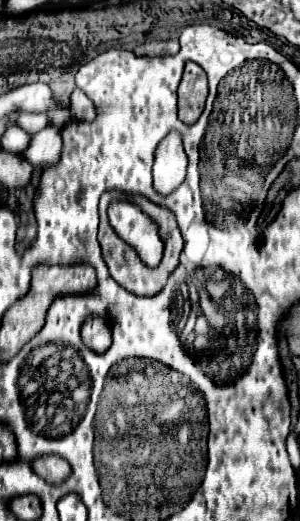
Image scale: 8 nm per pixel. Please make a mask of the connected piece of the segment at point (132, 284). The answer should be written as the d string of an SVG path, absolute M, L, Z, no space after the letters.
M128 195L128 201L134 203L142 213L152 217L152 221L158 225L158 233L164 241L164 259L162 259L162 265L158 267L158 271L156 269L152 271L150 287L138 287L136 279L118 279L118 283L134 295L156 295L164 287L164 281L168 279L172 269L178 265L178 255L184 247L184 239L180 235L176 217L170 209L160 207L142 195Z

